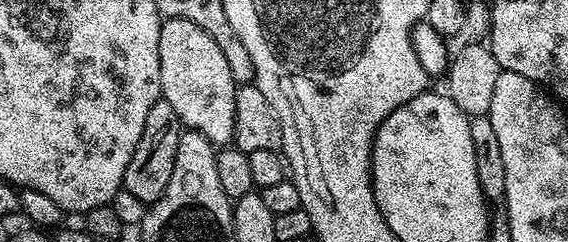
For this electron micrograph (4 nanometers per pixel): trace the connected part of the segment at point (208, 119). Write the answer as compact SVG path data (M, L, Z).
M169 17L163 21L161 27L161 43L159 44L161 55L161 87L163 88L162 100L177 111L180 126L197 131L205 135L212 145L227 147L232 144L235 135L235 91L236 83L233 79L233 71L229 71L229 63L221 52L221 47L197 23L189 23L189 19L177 19Z

